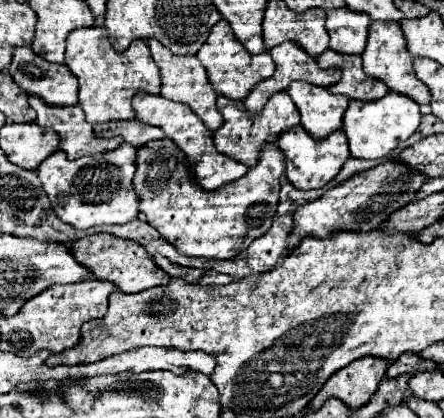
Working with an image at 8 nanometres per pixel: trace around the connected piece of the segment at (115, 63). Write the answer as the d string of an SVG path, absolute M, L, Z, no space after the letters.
M78 27L66 39L66 65L78 77L80 83L80 105L86 113L88 123L104 123L112 119L134 119L132 97L138 91L152 95L160 93L160 73L152 61L146 41L136 39L126 51L114 51L106 37L106 27Z

